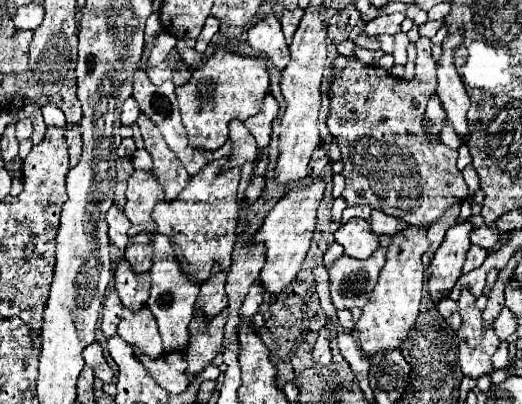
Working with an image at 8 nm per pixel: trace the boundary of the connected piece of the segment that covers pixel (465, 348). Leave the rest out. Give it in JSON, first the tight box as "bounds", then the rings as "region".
{"bounds":[457,287,501,379],"region":[[[463,287],[457,299],[463,319],[463,325],[457,331],[457,359],[461,373],[471,379],[479,379],[481,375],[491,375],[495,371],[491,357],[501,343],[493,331],[493,323],[487,325],[483,321],[475,301],[477,297]]]}

